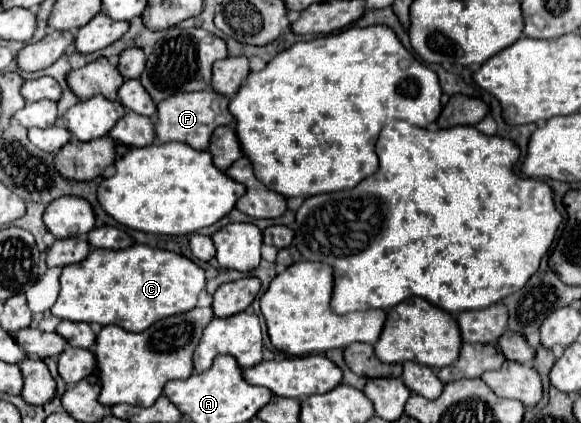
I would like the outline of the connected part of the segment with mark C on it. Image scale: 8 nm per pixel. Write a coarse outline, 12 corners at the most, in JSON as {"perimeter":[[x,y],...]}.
{"perimeter":[[144,244],[62,270],[60,320],[144,332],[192,310],[204,270]]}

